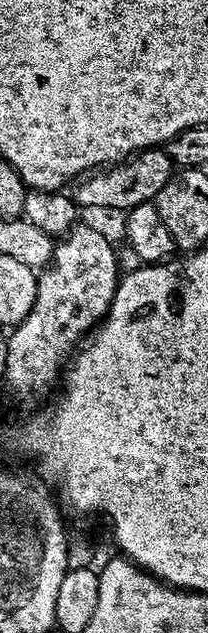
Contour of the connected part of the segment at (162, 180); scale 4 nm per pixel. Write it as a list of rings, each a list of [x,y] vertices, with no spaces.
[[[167,150],[137,151],[122,163],[109,165],[81,178],[75,184],[77,187],[76,191],[74,190],[74,198],[81,208],[109,207],[112,211],[127,213],[138,205],[153,202],[166,183],[170,182],[173,174],[174,164]]]

